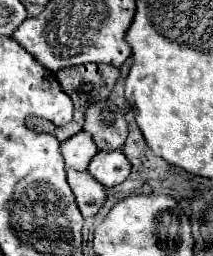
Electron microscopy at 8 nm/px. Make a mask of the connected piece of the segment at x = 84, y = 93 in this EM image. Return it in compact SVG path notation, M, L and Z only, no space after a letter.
M96 63L66 67L66 69L58 71L56 73L58 83L74 101L74 119L72 119L72 123L68 123L64 127L54 127L52 135L58 141L66 141L74 133L82 131L84 113L86 113L88 105L92 105L98 99L108 99L118 77L120 77L120 71L116 67L96 65Z

